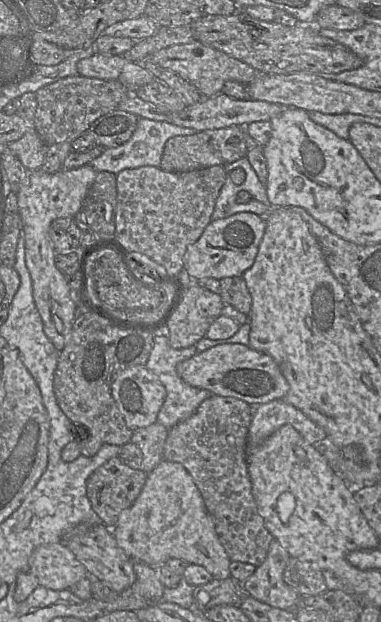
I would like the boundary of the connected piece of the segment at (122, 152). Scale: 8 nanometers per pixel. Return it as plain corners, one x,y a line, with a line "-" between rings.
139,118
137,127
127,142
118,147
106,148
103,153
93,159
90,164
97,172
107,171
115,175
124,169
134,169
142,166
160,167
164,145
168,139
179,135
192,135
196,132
200,131
180,127
165,121

